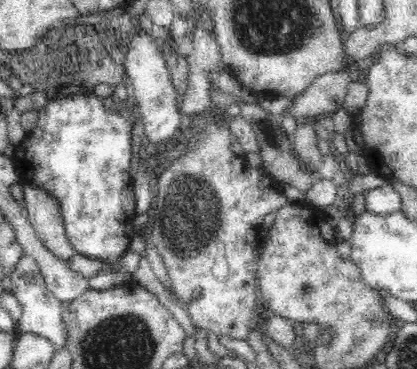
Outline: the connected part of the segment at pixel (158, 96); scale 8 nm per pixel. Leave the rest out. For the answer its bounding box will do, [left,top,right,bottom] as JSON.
[123,28,187,144]

